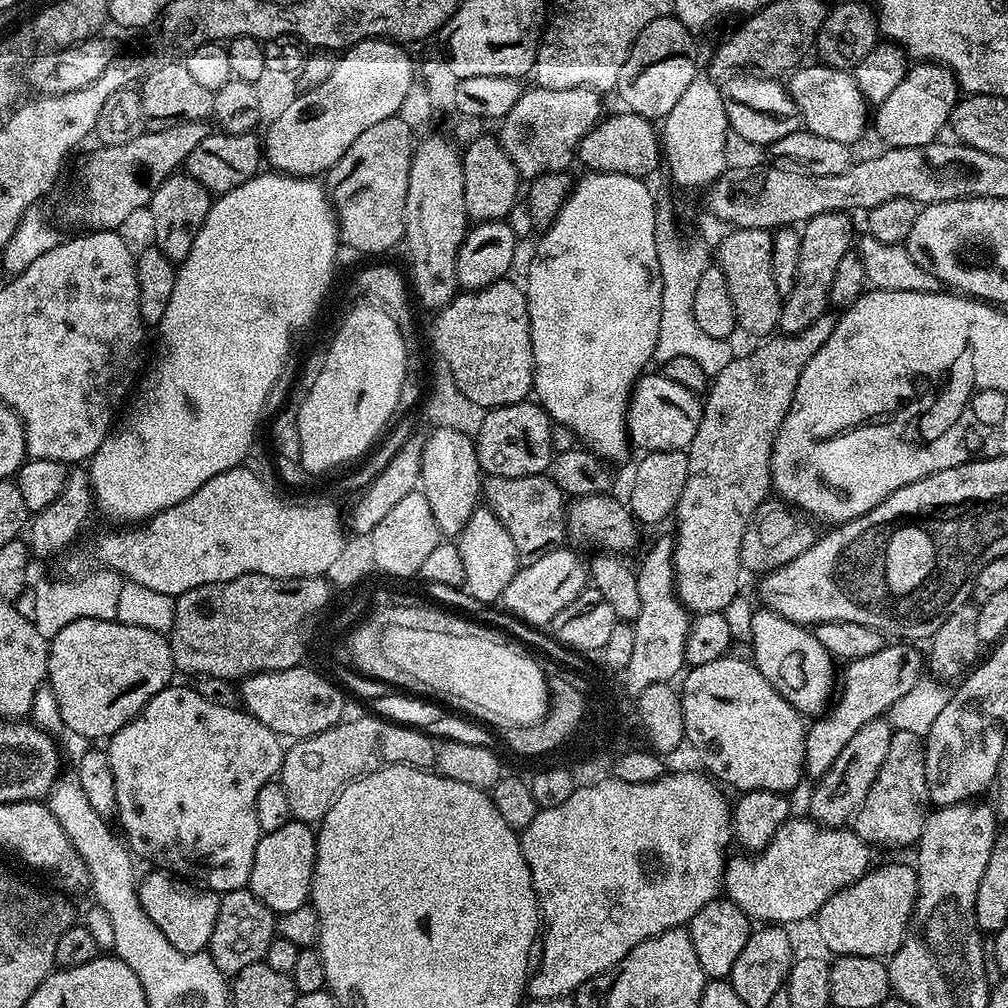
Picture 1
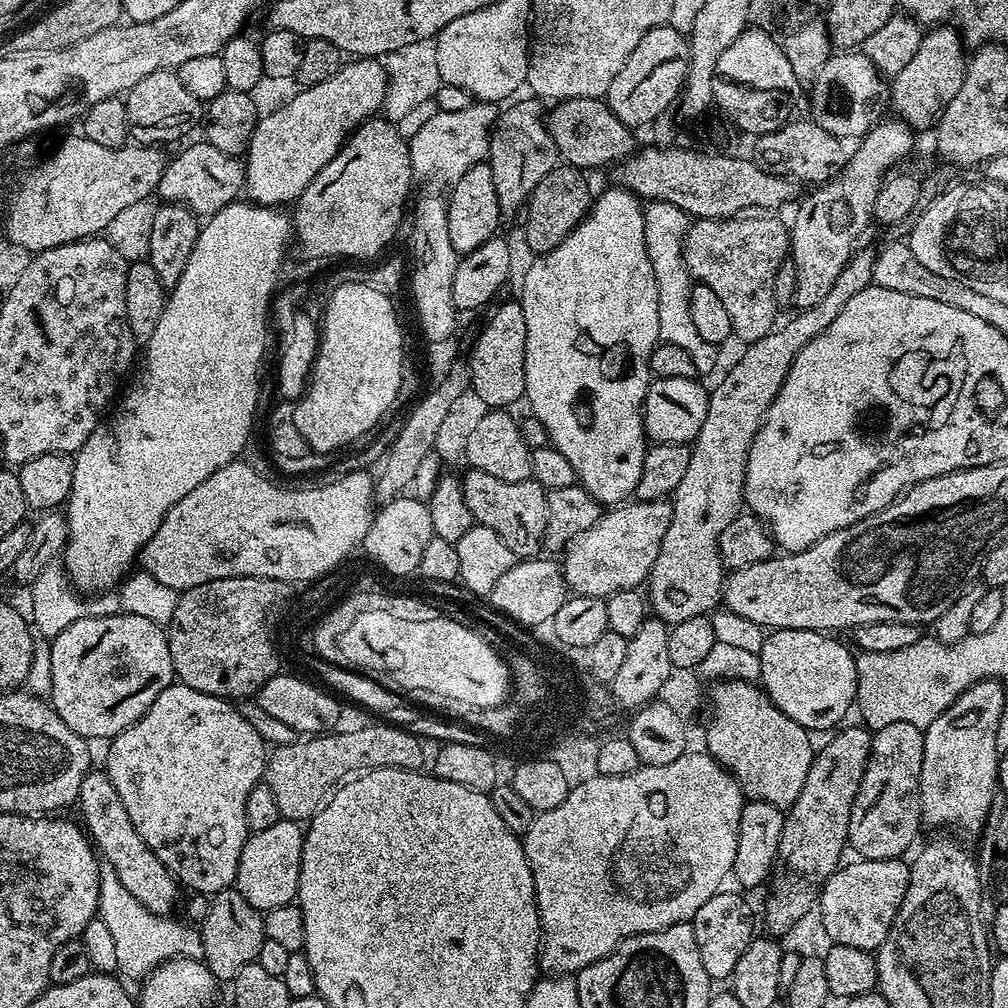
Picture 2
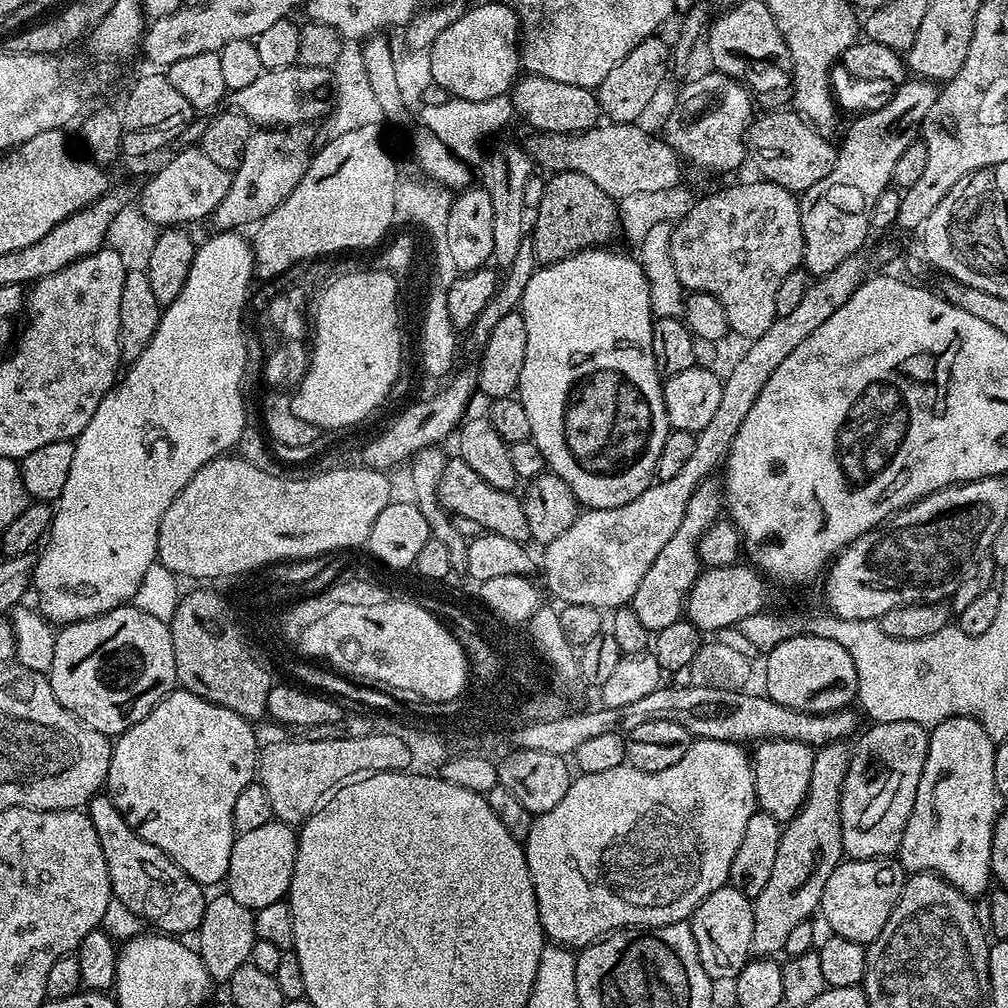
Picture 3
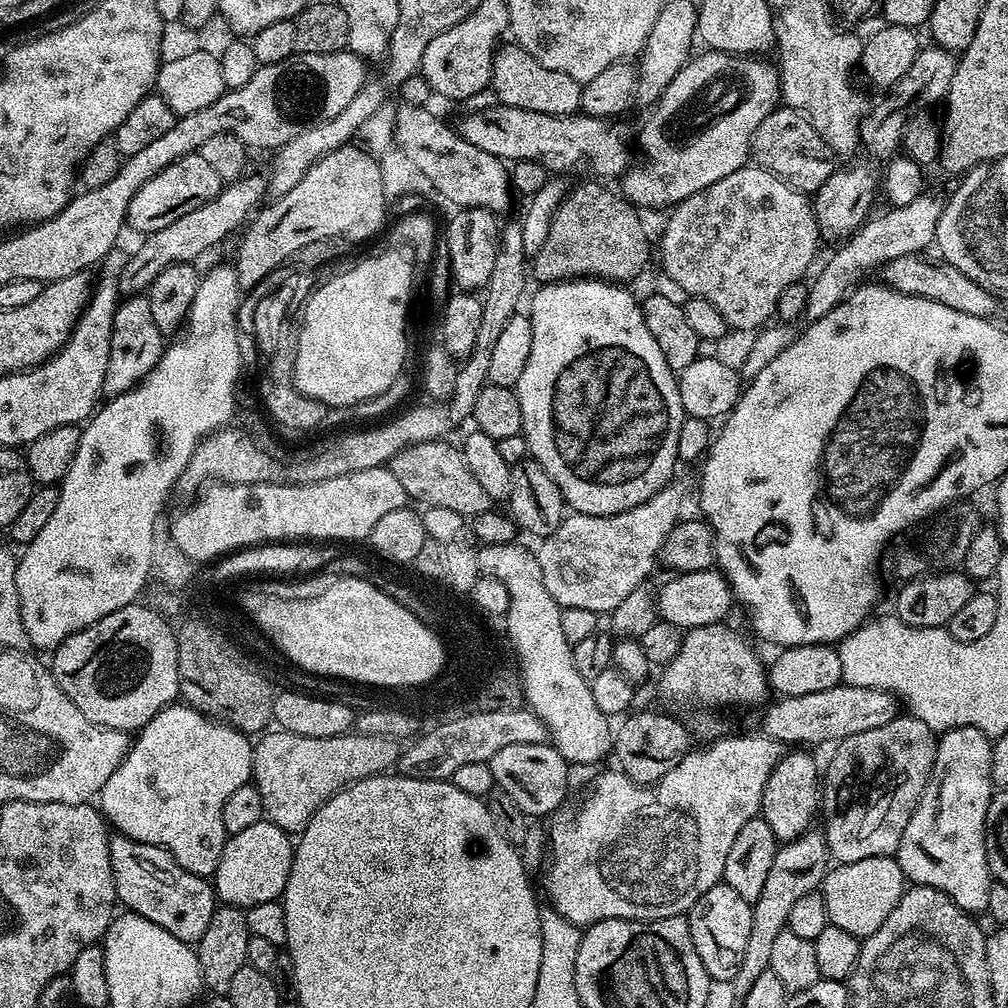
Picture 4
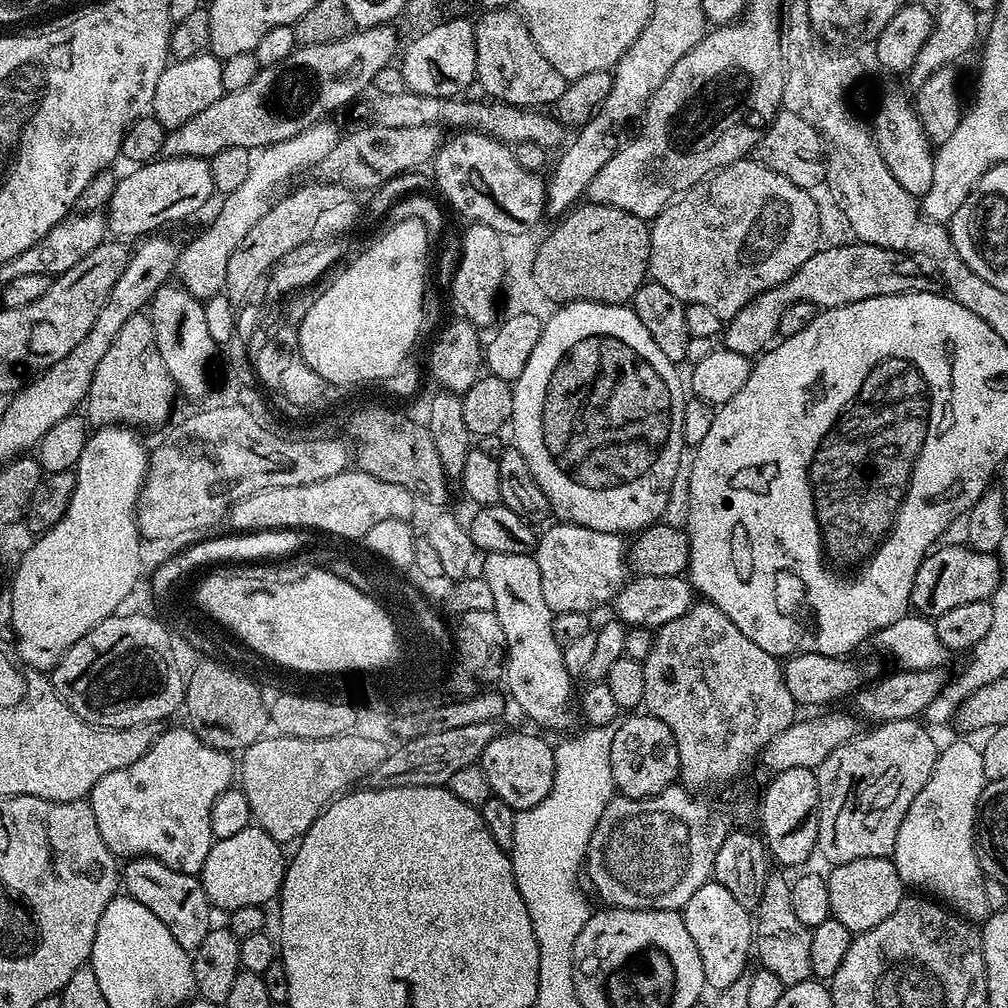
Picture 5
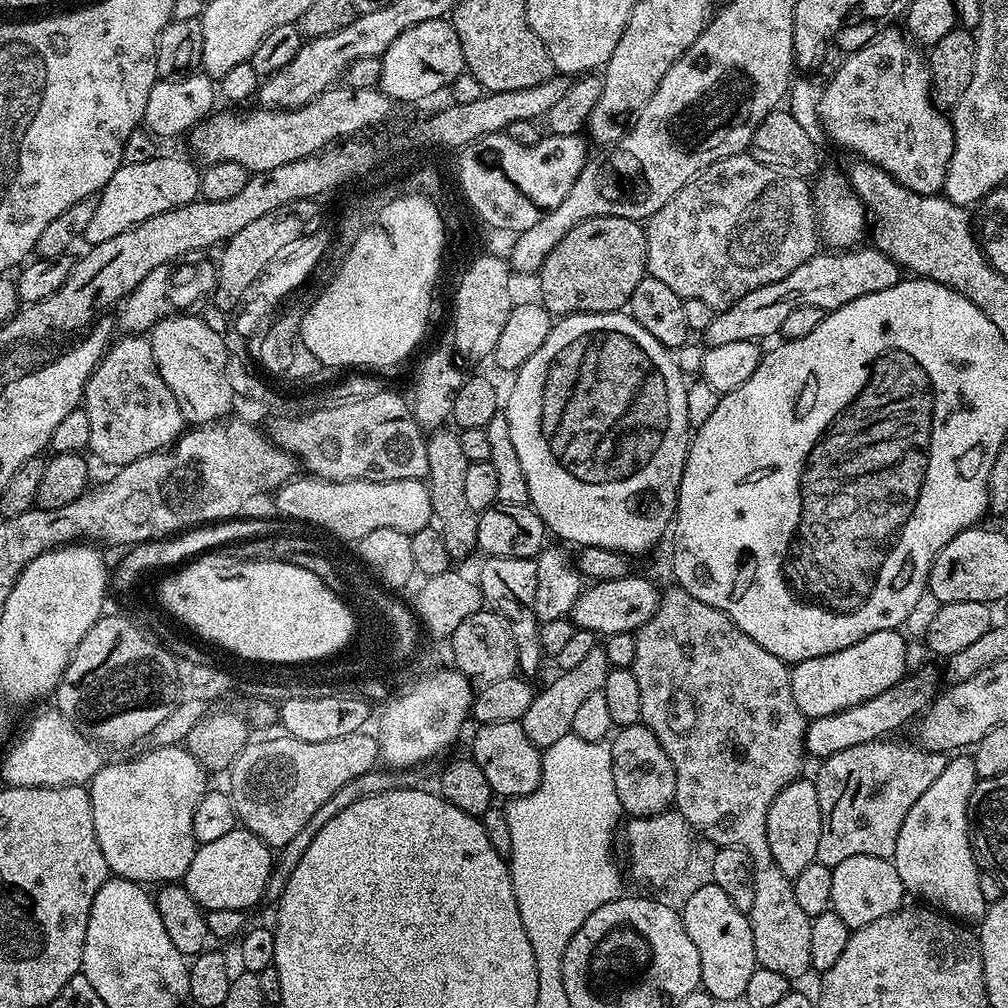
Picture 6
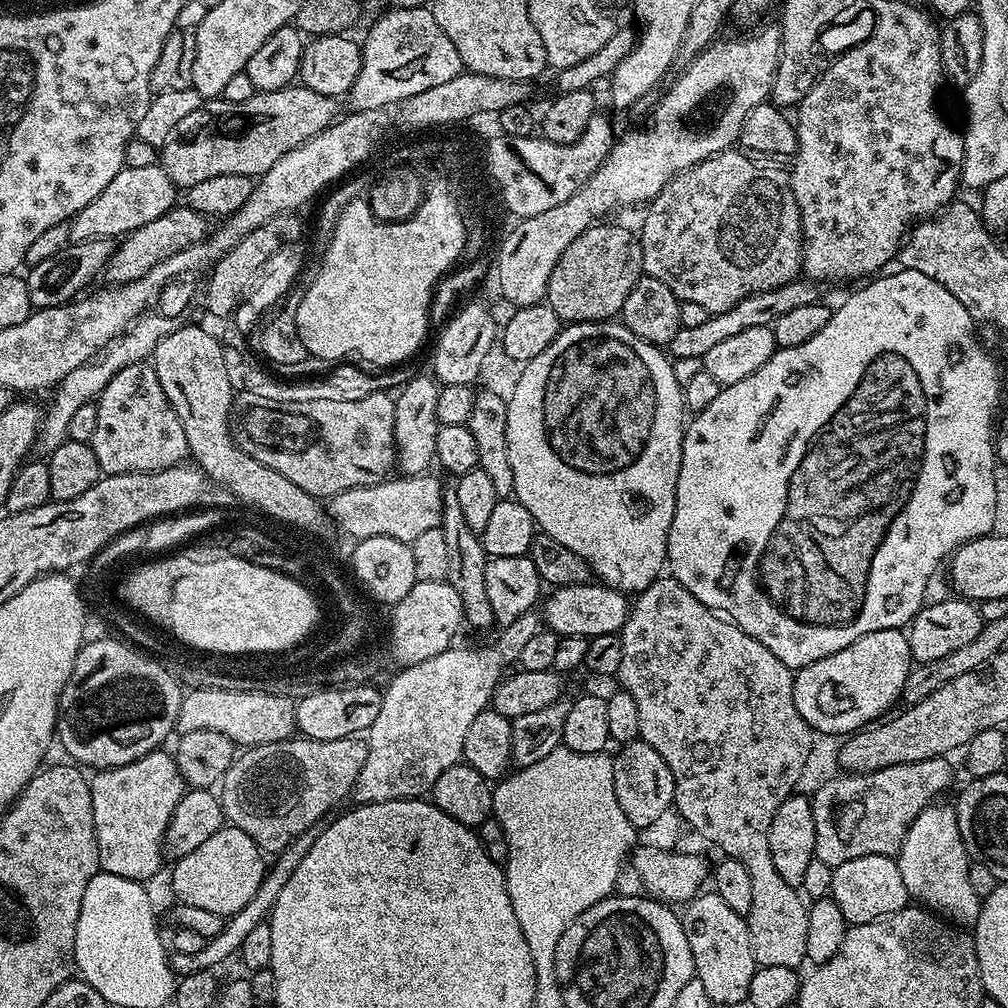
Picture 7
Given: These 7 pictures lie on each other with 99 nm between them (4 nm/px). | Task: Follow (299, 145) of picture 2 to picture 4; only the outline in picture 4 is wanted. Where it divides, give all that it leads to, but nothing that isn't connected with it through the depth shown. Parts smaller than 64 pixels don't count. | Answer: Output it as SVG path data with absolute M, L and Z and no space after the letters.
M245 174L238 180L225 183L220 193L210 202L198 206L198 210L190 210L190 214L182 214L170 222L170 226L162 226L162 230L149 232L143 237L140 249L129 255L126 266L120 275L120 290L124 294L143 293L158 278L162 270L171 264L190 264L199 261L199 256L207 254L211 248L216 248L228 234L241 229L245 222L261 207L266 196L265 177Z

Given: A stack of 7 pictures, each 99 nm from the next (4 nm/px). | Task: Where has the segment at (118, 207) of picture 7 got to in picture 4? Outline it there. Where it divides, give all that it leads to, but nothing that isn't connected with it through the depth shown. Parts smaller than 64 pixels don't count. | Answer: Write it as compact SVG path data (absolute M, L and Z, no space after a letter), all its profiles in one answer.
M198 154L184 156L166 166L162 174L154 174L154 178L150 178L150 182L146 182L146 186L142 186L134 198L130 198L127 227L139 234L162 230L162 226L170 226L170 222L182 218L182 214L190 214L190 210L198 210L198 206L210 202L210 198L220 193L221 187L218 174L207 164L206 158Z

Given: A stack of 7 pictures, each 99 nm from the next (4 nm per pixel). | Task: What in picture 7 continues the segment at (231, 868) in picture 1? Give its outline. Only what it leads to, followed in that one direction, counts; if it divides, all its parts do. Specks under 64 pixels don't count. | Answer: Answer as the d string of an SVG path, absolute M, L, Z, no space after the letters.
M157 750L138 758L138 762L97 771L90 783L101 869L118 874L118 878L148 882L160 868L164 832L186 791L175 759Z

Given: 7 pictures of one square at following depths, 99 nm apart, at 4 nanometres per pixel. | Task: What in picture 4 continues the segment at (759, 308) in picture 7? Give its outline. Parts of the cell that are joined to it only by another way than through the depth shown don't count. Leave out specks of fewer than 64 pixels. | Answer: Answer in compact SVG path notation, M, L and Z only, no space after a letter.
M915 252L914 254L902 254L890 262L882 265L883 283L888 287L898 290L902 294L910 294L918 298L926 298L930 302L942 302L942 306L950 306L950 310L959 310L961 314L974 314L978 318L987 320L995 317L997 297L987 292L974 278L966 278L958 266L954 266L948 260L939 255Z

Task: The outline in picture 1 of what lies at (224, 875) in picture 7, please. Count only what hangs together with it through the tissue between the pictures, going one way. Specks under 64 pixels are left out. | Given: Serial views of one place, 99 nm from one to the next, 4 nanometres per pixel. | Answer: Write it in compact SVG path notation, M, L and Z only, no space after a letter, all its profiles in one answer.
M292 819L286 826L261 835L258 850L254 850L254 870L250 870L247 889L254 893L273 914L298 910L303 904L309 903L315 861L316 832L302 821Z

